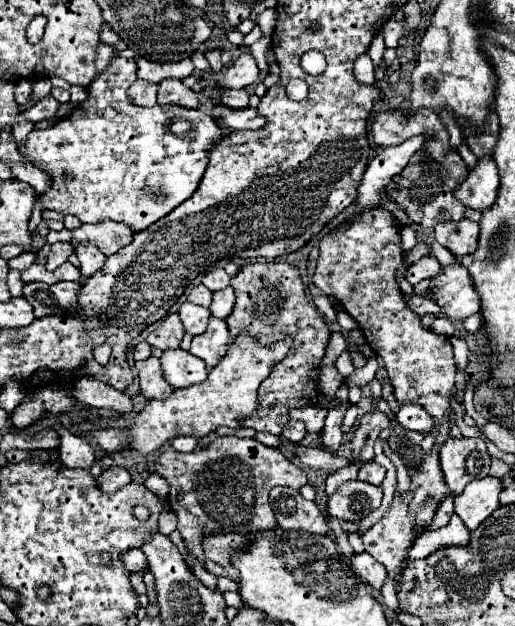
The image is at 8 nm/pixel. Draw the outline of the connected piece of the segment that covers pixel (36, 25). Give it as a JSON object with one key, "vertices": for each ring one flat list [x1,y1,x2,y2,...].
{"vertices":[[35,16,35,18,29,22,29,26,27,26,27,40,29,40,31,44,37,44,37,42,41,40,45,24,47,24,47,18,45,18,45,16]]}

